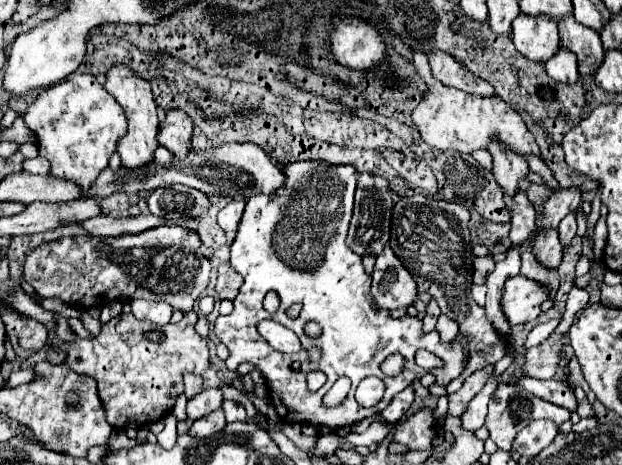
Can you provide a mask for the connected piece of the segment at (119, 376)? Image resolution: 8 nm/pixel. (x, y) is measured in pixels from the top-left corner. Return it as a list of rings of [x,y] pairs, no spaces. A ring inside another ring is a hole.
[[[195,311],[185,313],[179,323],[169,323],[165,327],[153,327],[147,321],[137,321],[131,313],[119,315],[109,323],[101,325],[101,333],[83,339],[73,333],[73,341],[53,339],[53,347],[65,353],[65,365],[75,373],[89,375],[97,379],[99,397],[105,405],[107,421],[117,431],[143,429],[155,421],[165,419],[177,397],[185,391],[183,375],[203,375],[211,367],[209,339],[195,331],[199,315]],[[149,331],[163,333],[163,341],[155,343],[147,339]]]

